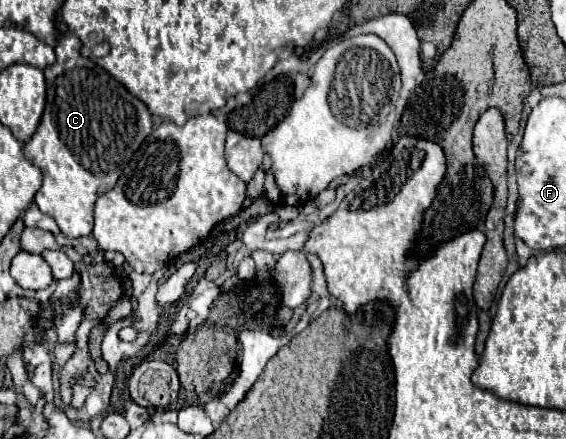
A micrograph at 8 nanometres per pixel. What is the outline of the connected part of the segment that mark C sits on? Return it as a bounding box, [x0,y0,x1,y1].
[23,17,153,239]

